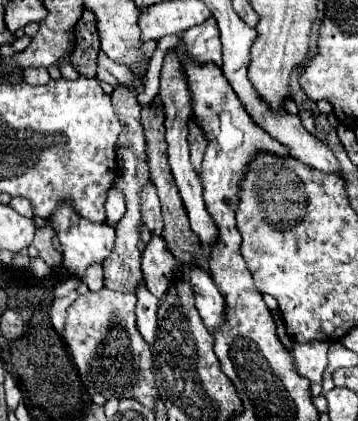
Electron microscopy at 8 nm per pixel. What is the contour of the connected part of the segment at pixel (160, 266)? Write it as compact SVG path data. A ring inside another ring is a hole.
M154 234L152 240L146 244L146 250L142 252L142 274L144 274L146 288L156 298L164 298L170 280L180 270L182 270L182 266L166 248L164 238Z

